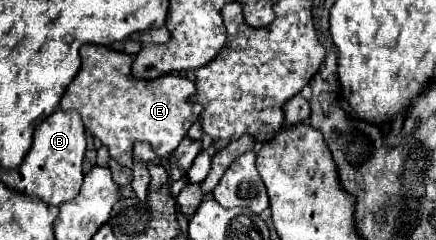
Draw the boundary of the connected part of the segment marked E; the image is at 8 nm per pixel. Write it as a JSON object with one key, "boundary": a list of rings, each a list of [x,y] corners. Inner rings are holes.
{"boundary":[[[85,44],[79,54],[81,68],[67,86],[59,106],[63,110],[75,108],[85,128],[109,148],[111,158],[121,166],[131,168],[135,142],[149,142],[159,158],[169,156],[187,136],[191,124],[199,120],[203,108],[189,102],[189,96],[195,92],[195,84],[189,78],[179,74],[165,74],[153,80],[133,78],[131,58],[107,46]]]}

